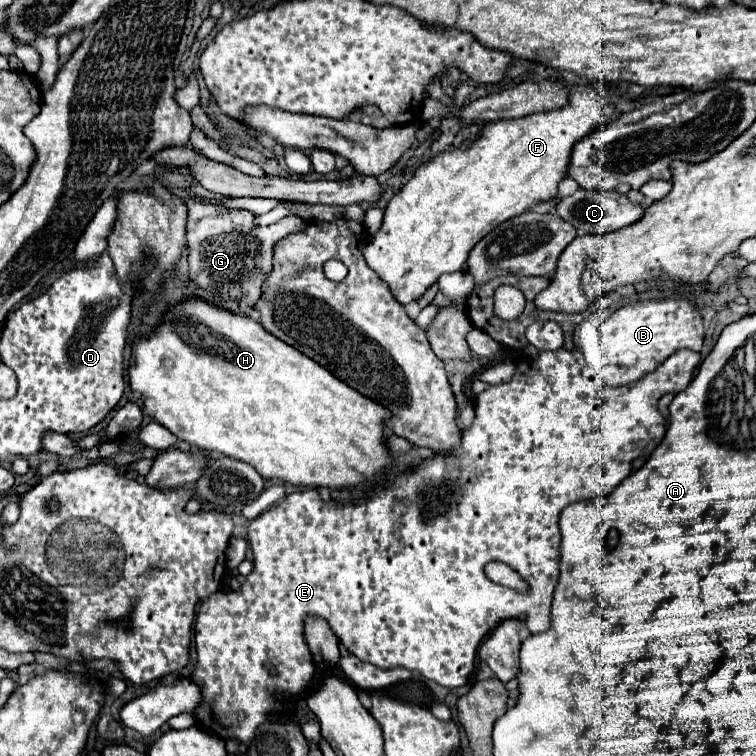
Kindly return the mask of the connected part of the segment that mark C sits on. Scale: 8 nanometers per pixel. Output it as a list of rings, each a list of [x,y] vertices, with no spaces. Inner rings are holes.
[[[578,190],[568,198],[560,198],[558,206],[556,206],[556,214],[570,222],[578,234],[606,234],[606,232],[614,232],[620,228],[626,228],[634,222],[638,222],[644,216],[644,208],[638,202],[630,202],[624,194],[618,192],[586,192],[586,190]]]

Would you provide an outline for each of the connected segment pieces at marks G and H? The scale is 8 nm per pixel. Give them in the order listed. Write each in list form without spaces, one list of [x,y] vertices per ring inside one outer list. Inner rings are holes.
[[[188,198],[186,238],[190,248],[190,278],[212,298],[240,300],[248,306],[254,306],[256,298],[260,298],[264,276],[272,266],[274,244],[302,228],[306,228],[306,222],[298,216],[288,216],[270,226],[256,228],[254,214],[248,210],[228,210],[224,206]]]
[[[184,298],[180,302],[176,302],[174,306],[168,306],[168,310],[162,316],[160,326],[150,334],[150,338],[134,338],[132,342],[132,358],[134,364],[130,364],[128,376],[130,376],[130,388],[132,391],[140,392],[142,400],[144,400],[144,412],[154,418],[156,422],[160,422],[162,426],[166,426],[178,440],[186,440],[188,444],[202,448],[202,450],[218,450],[224,456],[242,460],[250,466],[254,466],[260,476],[268,478],[268,480],[282,480],[288,482],[292,486],[326,486],[326,488],[352,488],[362,484],[366,478],[372,478],[378,472],[384,472],[390,464],[392,458],[388,454],[388,448],[384,444],[384,420],[388,420],[388,410],[380,408],[380,404],[368,400],[366,396],[360,396],[356,390],[348,388],[344,382],[336,380],[336,376],[332,376],[326,368],[320,368],[320,364],[316,364],[314,360],[310,360],[308,356],[300,354],[296,348],[284,344],[282,340],[278,340],[276,336],[272,336],[270,332],[266,332],[262,328],[260,322],[252,320],[250,316],[240,316],[234,314],[230,310],[218,308],[210,302],[206,302],[204,298]]]

